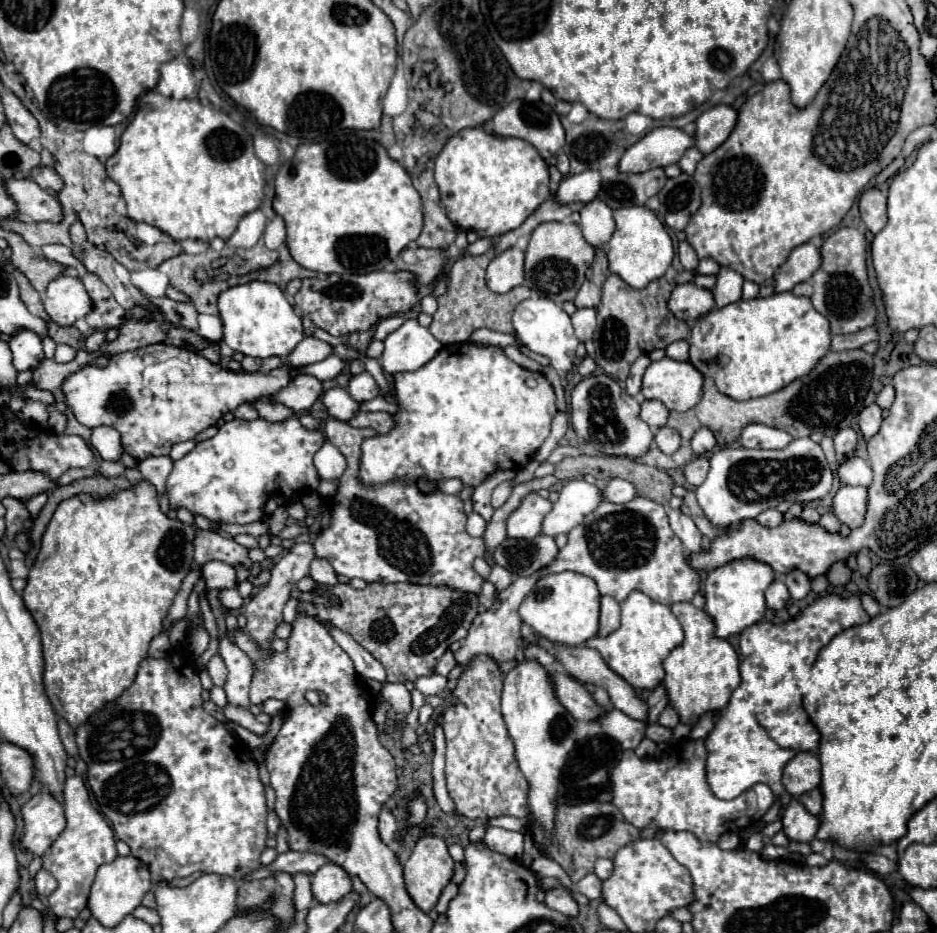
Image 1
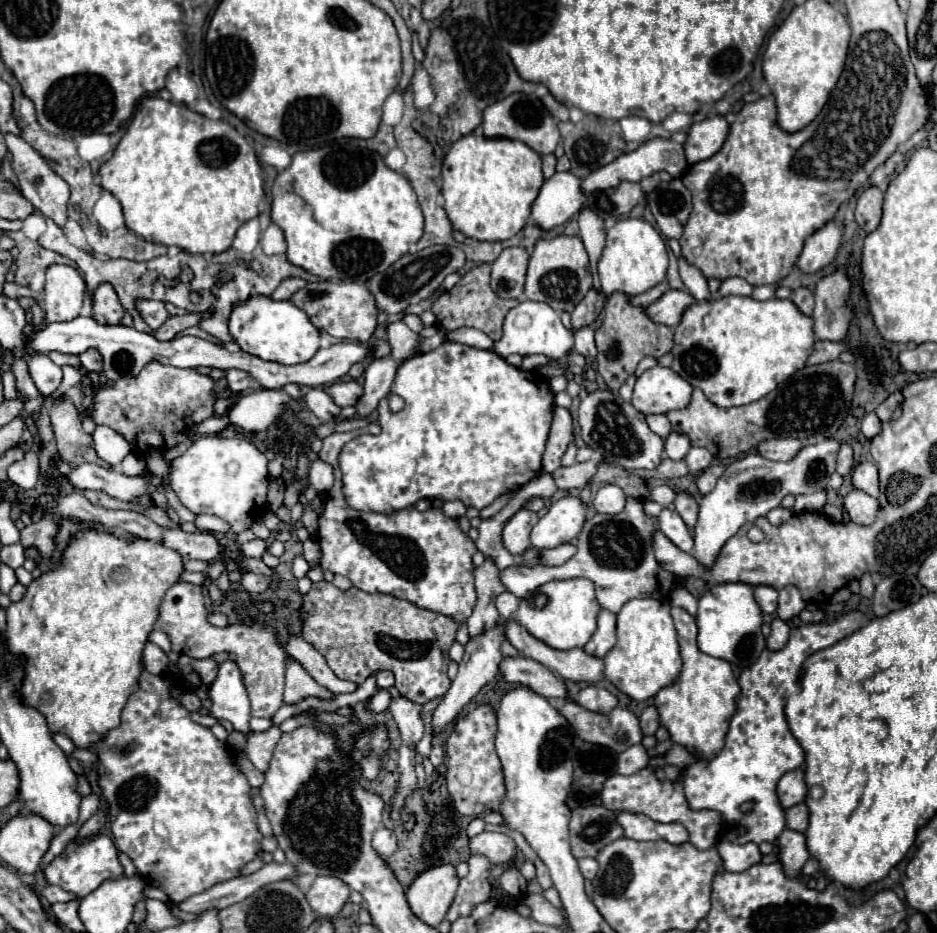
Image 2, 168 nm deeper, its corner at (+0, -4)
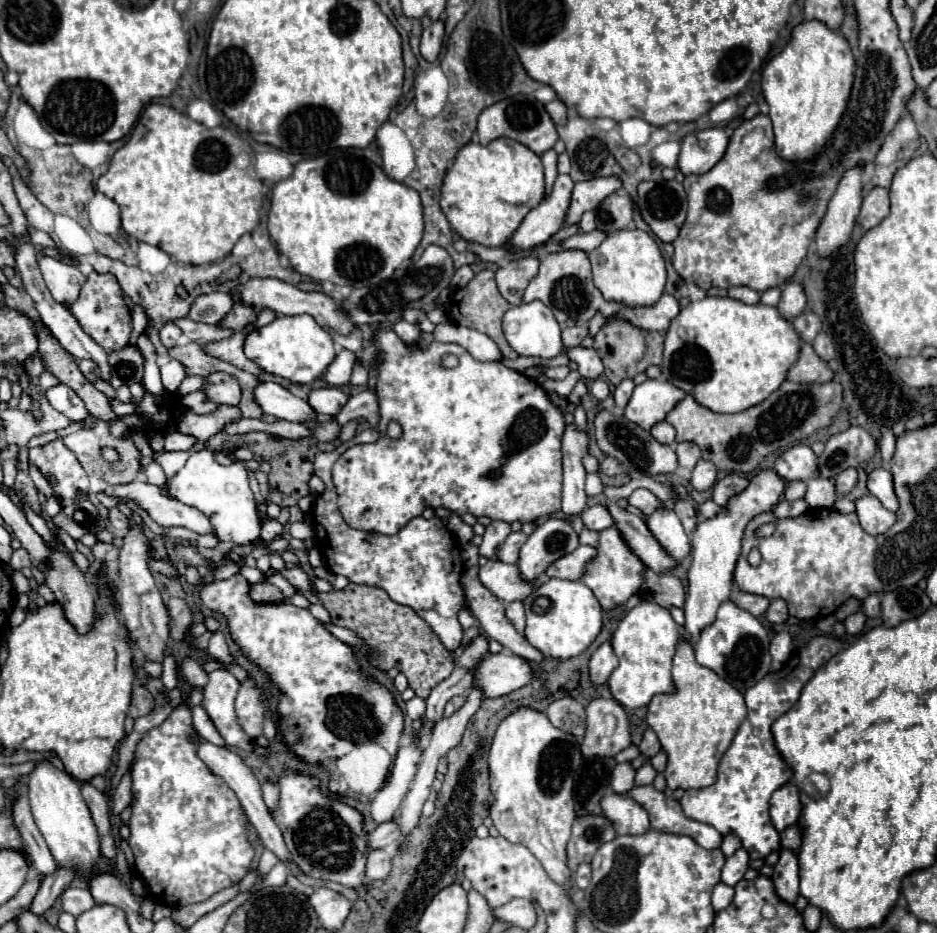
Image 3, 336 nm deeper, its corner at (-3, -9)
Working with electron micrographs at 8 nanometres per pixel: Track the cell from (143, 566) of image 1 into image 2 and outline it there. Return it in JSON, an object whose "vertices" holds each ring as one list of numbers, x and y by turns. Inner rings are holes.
{"vertices":[[82,531,78,533,76,537,72,537,70,545,66,547,64,551,64,557,62,557,62,563,58,567,54,567,52,571,48,573,42,573,38,579,34,579,24,595,22,601,18,603,12,603,6,613,8,613,8,629,6,629,6,649,14,655,14,661,8,661,6,663,6,671,10,673,16,663,22,659,22,669,24,669,24,677,22,677,22,683,20,683,20,689,18,689,18,697,22,699,22,703,26,703,28,707,34,707,36,711,40,711,46,719,46,725,50,729,50,733,64,733,66,737,72,739,72,743,78,747,78,749,88,749,90,743,98,743,98,739,102,739,102,735,106,735,106,731,112,731,114,727,118,727,120,723,120,713,132,693,132,687,136,685,140,673,142,673,142,651,144,651,144,645,148,641,148,635,158,619,158,607,160,607,160,601,164,597,164,593,178,581,180,573,184,571,182,567,182,557,174,551,174,549,168,549,156,541,146,541,146,539,138,539,138,537,132,537,132,539,120,539,116,535,110,535,110,533,96,533,96,531]]}

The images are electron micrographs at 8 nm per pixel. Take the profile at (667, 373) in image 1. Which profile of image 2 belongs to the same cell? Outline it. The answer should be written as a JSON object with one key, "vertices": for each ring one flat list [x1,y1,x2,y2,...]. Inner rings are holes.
{"vertices":[[656,365,638,377,630,403,644,415,656,415,684,409,690,403,690,395,690,383,686,383,670,367]]}

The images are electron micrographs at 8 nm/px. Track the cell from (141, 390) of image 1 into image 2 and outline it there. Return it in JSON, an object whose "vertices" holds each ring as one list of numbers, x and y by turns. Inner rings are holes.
{"vertices":[[148,363,138,377,120,377,114,385,98,389,94,397,92,417,96,425,108,425,120,435,124,435,132,445,132,451,144,453,148,447,154,447,160,453,166,453,174,445,188,439,188,431,194,425,214,415,212,405,220,395,232,395,232,393,228,389,224,393,214,393,214,379,210,379,208,375,200,375,196,369,178,369,178,367,166,367,162,363]]}

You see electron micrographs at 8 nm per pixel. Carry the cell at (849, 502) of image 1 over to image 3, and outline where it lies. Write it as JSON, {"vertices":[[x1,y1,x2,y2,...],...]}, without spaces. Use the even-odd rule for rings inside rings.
{"vertices":[[863,496,855,502,855,506,857,506,861,528,873,536,883,534,895,524,895,514,883,508,883,504,875,496]]}

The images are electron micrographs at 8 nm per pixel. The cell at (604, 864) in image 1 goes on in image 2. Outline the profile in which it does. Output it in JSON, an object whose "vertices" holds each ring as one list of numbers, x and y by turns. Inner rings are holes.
{"vertices":[[592,857,578,859,578,867,580,867,580,873,584,875,584,879,594,879,594,875,598,873,598,861]]}

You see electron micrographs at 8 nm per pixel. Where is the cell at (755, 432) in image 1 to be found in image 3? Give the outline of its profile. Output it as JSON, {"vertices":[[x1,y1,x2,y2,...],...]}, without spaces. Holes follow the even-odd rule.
{"vertices":[[797,444,793,448,787,448,777,460,775,460,775,472,783,476,785,480,807,480,811,476,817,476,813,472,817,468,817,456,807,444]]}

